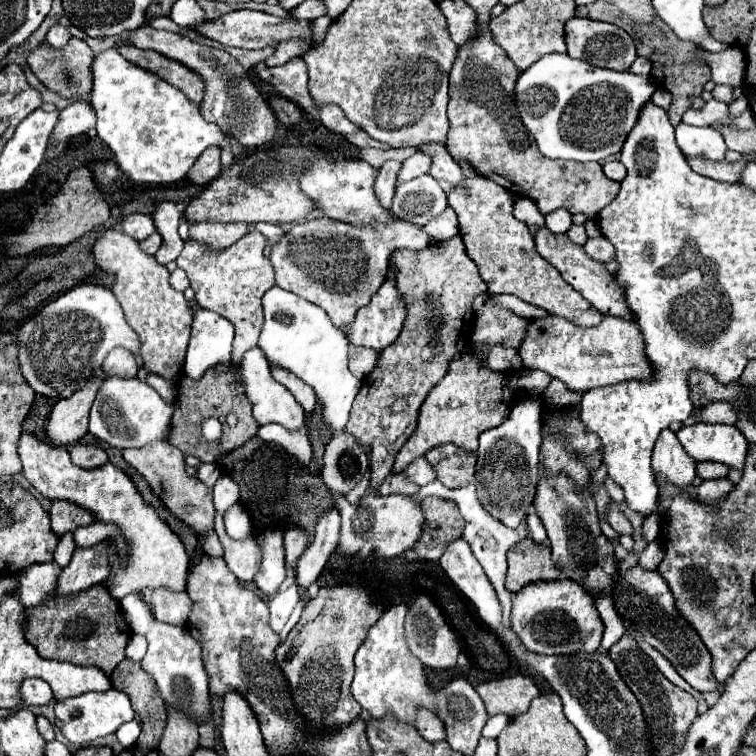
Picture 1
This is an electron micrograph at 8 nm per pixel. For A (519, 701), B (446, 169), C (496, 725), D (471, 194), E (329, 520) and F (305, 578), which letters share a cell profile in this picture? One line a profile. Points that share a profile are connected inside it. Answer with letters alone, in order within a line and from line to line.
A
B
C
D
E F

